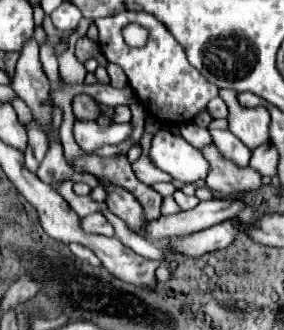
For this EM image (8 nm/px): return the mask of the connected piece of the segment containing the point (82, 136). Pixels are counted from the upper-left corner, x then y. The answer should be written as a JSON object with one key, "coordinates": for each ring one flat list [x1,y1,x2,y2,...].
{"coordinates":[[74,122,74,138,84,152,94,152,104,144,120,144,130,136,130,124,112,124,110,128,100,128,96,122]]}

